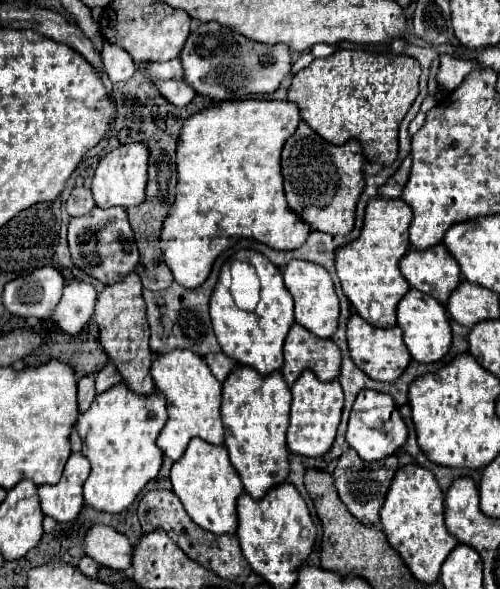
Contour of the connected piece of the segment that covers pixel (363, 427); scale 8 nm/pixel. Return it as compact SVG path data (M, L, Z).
M362 390L356 396L352 414L348 420L346 442L352 450L356 450L360 454L360 458L364 458L368 462L386 458L386 456L394 454L406 442L406 436L408 436L408 428L404 424L404 420L400 418L394 400L388 394L382 394L376 390Z

